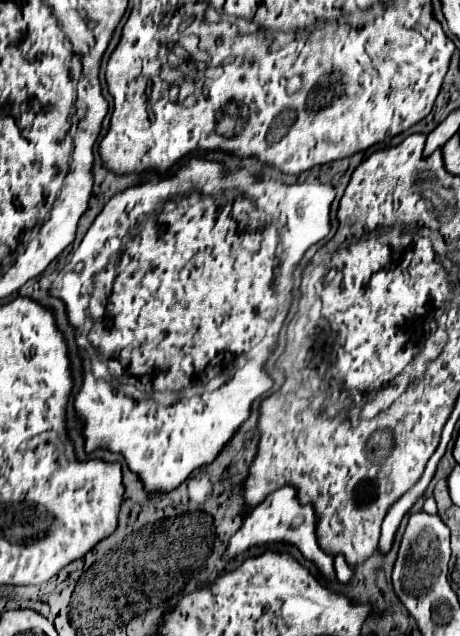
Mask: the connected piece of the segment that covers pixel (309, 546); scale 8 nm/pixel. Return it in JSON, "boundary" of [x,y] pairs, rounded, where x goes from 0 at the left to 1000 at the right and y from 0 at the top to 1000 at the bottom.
{"boundary":[[[615,764],[598,774],[589,774],[563,796],[554,796],[537,811],[533,811],[533,821],[524,827],[524,833],[515,833],[498,852],[498,862],[489,868],[489,877],[502,881],[511,874],[520,874],[528,865],[537,865],[541,858],[550,855],[563,855],[563,852],[598,852],[598,849],[611,849],[611,852],[628,852],[628,855],[646,855],[646,862],[654,865],[654,871],[685,884],[689,893],[698,896],[698,903],[707,903],[711,909],[728,909],[728,896],[724,896],[724,874],[711,871],[693,852],[689,852],[689,840],[685,840],[685,830],[689,830],[689,808],[680,802],[676,792],[654,792],[650,783],[646,783],[646,770],[637,764]]]}

